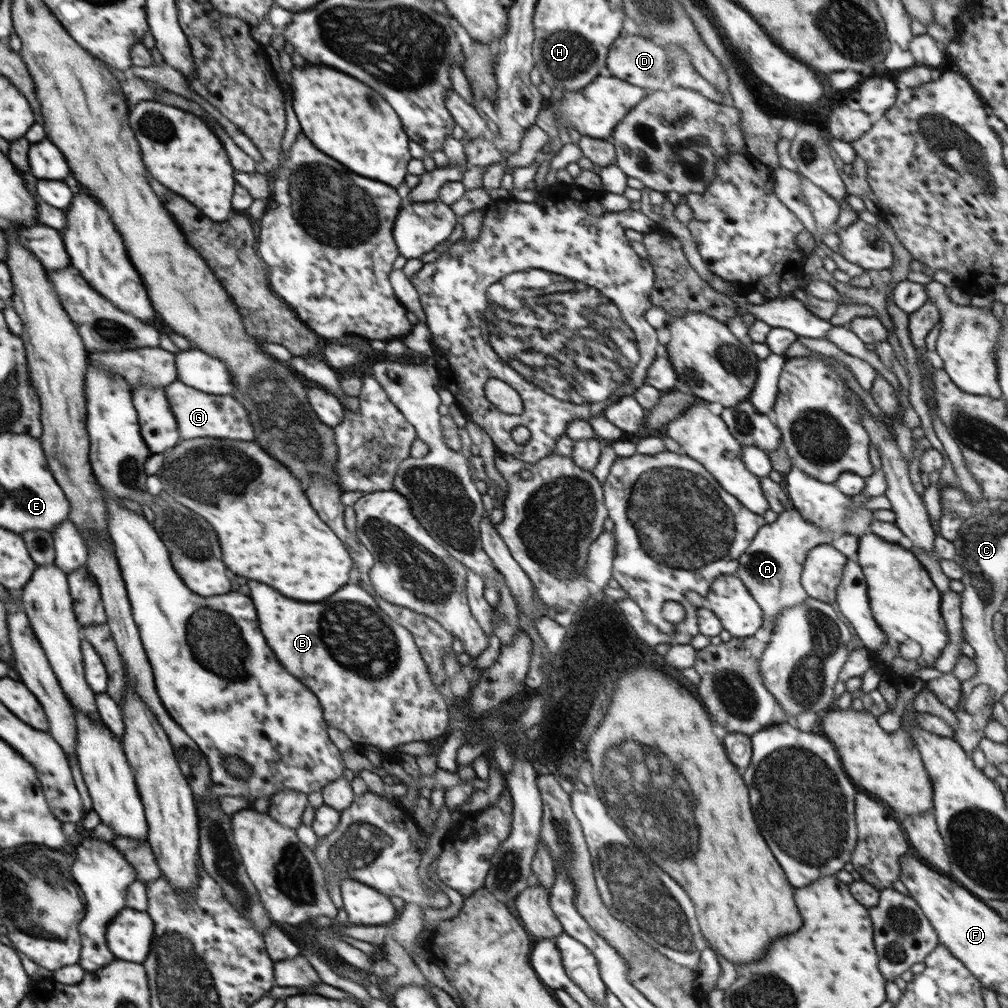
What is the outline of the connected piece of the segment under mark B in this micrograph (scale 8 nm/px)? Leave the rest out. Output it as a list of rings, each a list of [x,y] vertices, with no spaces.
[[[250,580],[248,588],[250,598],[258,610],[260,630],[268,646],[274,650],[282,666],[318,697],[328,726],[347,734],[358,751],[384,753],[396,749],[400,744],[429,741],[446,732],[448,702],[445,695],[436,690],[412,634],[382,611],[366,590],[356,584],[346,584],[324,602],[312,604],[290,600],[262,582]]]

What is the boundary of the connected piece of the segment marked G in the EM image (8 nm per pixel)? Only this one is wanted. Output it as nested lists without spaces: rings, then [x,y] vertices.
[[[179,380],[172,382],[164,389],[170,410],[176,418],[180,441],[194,438],[228,439],[240,442],[252,442],[254,440],[256,432],[250,423],[248,412],[231,394],[224,396],[206,394]]]

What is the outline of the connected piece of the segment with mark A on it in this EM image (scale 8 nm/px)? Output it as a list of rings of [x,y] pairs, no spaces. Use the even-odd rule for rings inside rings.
[[[794,508],[785,510],[776,521],[760,527],[747,553],[739,559],[734,575],[744,583],[752,598],[760,605],[763,626],[768,632],[773,632],[778,615],[785,608],[798,606],[809,598],[801,583],[801,569],[808,552],[820,544],[831,544],[837,537],[831,530],[822,530],[804,520]]]

